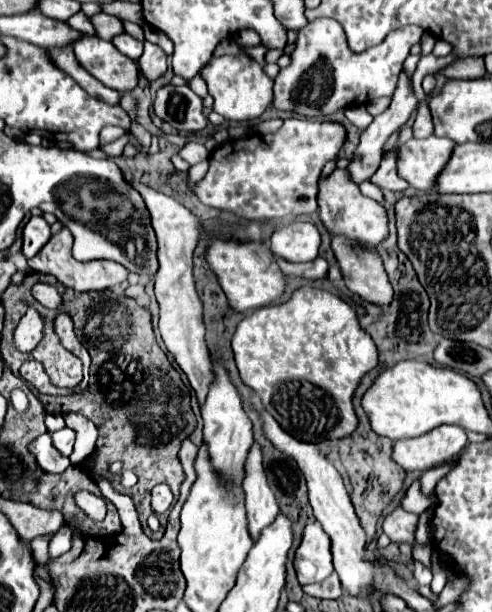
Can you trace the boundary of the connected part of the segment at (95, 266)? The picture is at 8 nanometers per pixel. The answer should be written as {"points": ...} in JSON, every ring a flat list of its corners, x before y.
{"points":[[63,228,61,232,53,234,51,240,43,246,43,250,39,250,39,254,35,258,29,260,29,266,35,272,43,272,43,274,51,274,55,276,63,286,73,288,77,292,85,292,85,290,103,290,103,288,113,288,117,284,121,284,127,278,127,270,111,260,91,260,91,262,77,262,71,256,71,246,73,246,73,234]]}

